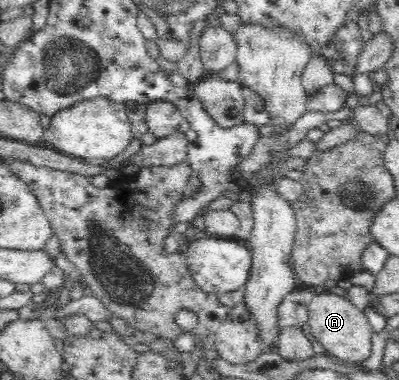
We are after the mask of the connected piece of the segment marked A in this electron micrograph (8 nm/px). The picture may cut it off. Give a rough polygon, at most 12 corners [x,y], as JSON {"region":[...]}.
{"region":[[336,294],[310,304],[313,336],[336,358],[374,348],[363,310]]}

